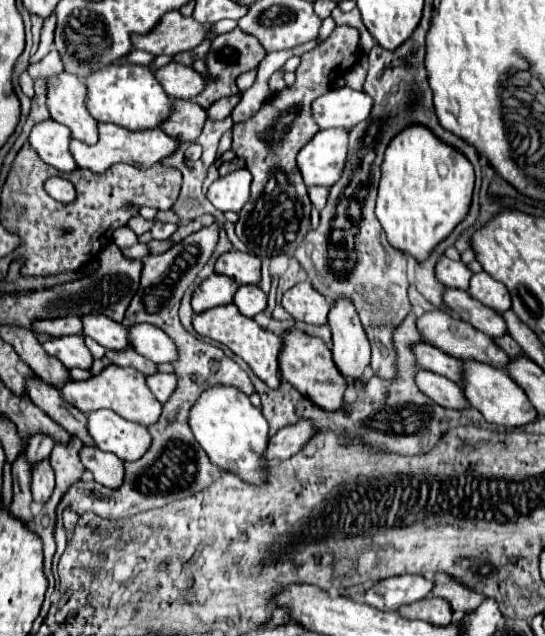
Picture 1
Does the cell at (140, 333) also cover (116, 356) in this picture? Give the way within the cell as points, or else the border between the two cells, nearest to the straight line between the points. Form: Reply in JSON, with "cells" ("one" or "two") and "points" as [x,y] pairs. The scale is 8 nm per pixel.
{"cells":"two","points":[[130,345],[135,349],[135,352],[137,352],[137,354],[140,354],[141,356],[144,356],[145,358],[152,360],[157,365]]}

